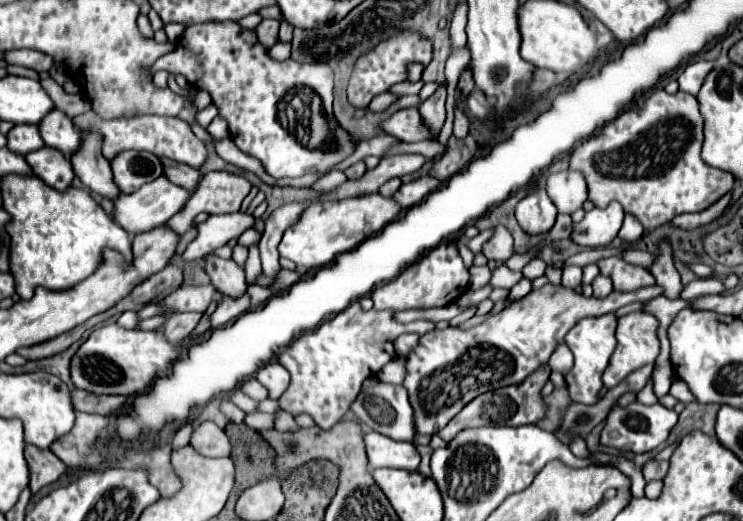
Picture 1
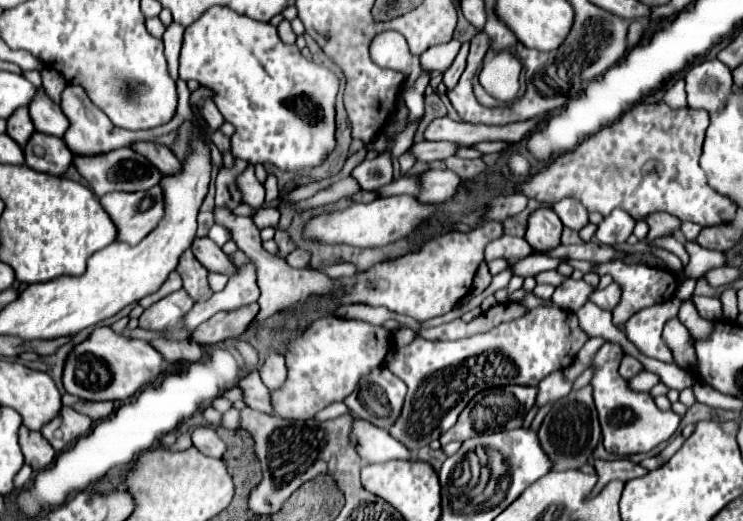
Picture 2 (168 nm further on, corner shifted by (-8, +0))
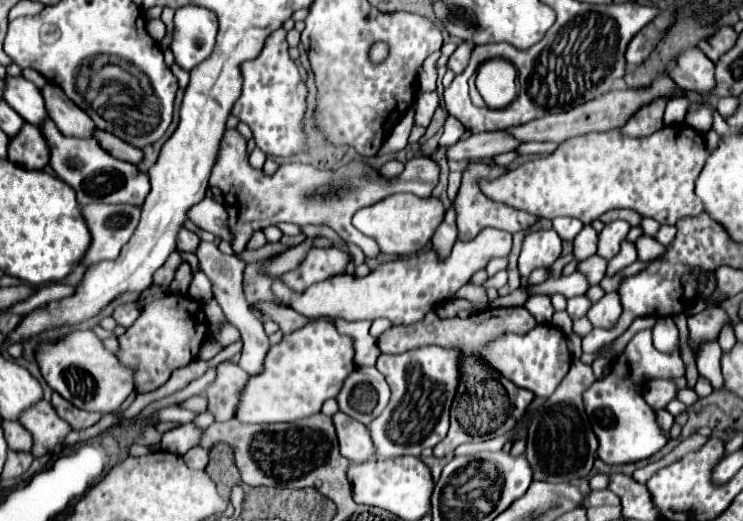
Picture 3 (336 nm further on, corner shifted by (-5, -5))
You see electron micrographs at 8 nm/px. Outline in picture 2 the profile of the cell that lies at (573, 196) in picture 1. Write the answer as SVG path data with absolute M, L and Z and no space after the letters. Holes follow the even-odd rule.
M565 197L565 199L557 201L551 209L559 215L563 225L573 231L579 231L581 227L585 227L589 223L587 209L583 209L581 201L575 201L575 197Z

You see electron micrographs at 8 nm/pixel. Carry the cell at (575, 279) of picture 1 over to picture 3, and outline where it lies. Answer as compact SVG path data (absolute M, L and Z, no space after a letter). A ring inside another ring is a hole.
M576 296L576 298L570 298L570 300L568 300L566 312L570 314L572 320L578 320L578 318L586 316L586 312L590 310L590 306L592 306L592 302L590 302L586 296Z

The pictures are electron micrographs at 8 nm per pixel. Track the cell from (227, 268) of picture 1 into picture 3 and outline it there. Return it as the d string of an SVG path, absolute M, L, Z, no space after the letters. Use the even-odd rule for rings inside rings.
M180 228L180 234L176 240L178 240L178 250L186 250L186 252L194 252L200 242L200 238L186 228Z

